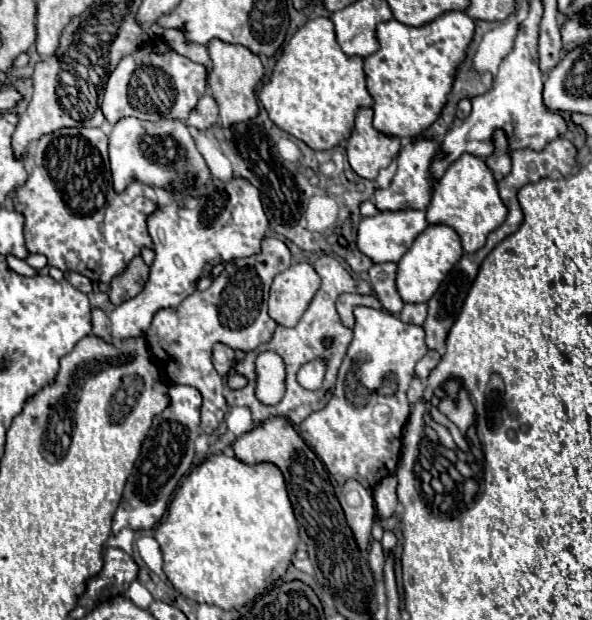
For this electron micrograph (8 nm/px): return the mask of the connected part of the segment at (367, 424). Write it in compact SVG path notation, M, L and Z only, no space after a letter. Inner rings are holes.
M355 306L353 314L355 336L339 368L332 398L325 408L301 422L299 432L339 484L355 478L361 486L373 490L381 478L395 474L401 430L409 416L407 388L415 376L415 364L429 348L425 346L421 326L405 324L385 310L367 306ZM389 334L393 334L393 338L389 338ZM387 374L393 374L397 382L391 394L385 394L385 384L389 384L385 380Z

